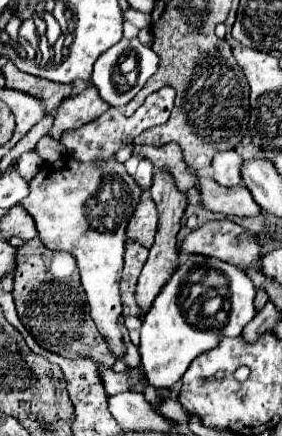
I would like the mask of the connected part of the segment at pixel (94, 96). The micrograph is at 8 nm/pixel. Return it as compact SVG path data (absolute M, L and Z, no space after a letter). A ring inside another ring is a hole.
M88 82L88 86L80 94L70 96L62 102L62 106L58 108L54 126L50 130L50 136L60 138L60 134L64 134L64 130L80 128L86 122L92 122L100 114L104 114L108 108L110 108L110 104L104 102L100 98L96 86L92 82Z

